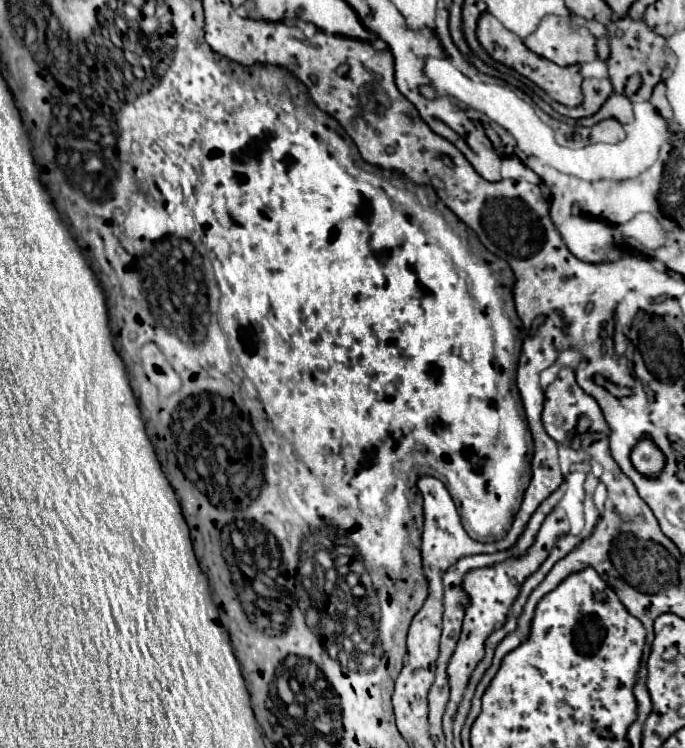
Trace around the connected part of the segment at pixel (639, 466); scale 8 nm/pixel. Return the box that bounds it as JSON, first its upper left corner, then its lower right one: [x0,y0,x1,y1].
[630,440,664,476]

